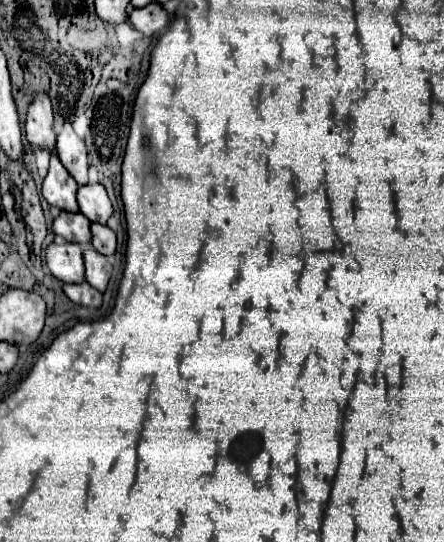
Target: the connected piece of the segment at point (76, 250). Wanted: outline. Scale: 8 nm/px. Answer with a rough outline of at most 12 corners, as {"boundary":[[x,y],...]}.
{"boundary":[[51,243],[47,267],[61,283],[83,283],[83,249]]}

